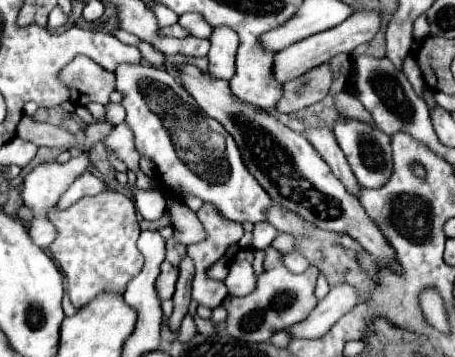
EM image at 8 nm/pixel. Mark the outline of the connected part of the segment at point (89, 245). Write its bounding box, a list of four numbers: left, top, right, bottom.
[50,191,144,309]

